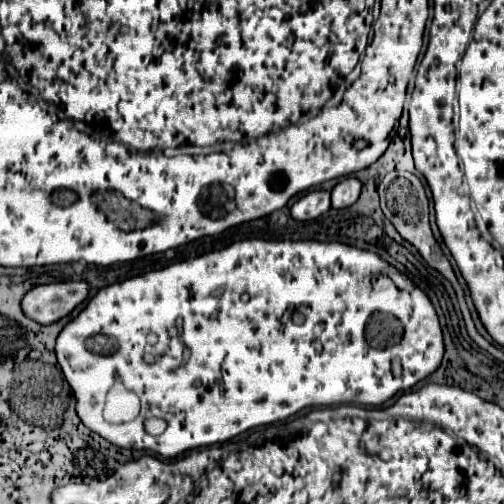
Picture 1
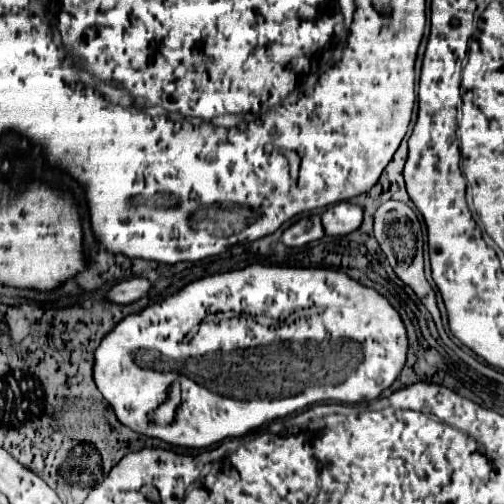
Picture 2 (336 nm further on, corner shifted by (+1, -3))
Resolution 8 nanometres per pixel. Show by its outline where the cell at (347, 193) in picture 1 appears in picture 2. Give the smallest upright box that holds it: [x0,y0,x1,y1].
[323,201,361,235]

